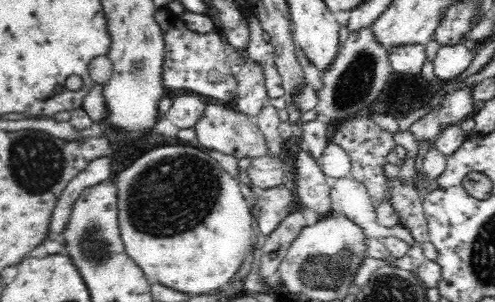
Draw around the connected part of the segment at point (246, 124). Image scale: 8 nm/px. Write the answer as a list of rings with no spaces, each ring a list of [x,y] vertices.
[[[206,105],[205,117],[196,125],[197,139],[195,144],[203,149],[216,149],[228,155],[233,155],[237,160],[258,159],[272,155],[268,142],[262,131],[254,123],[254,120],[246,117],[243,113],[238,113],[231,105]]]

